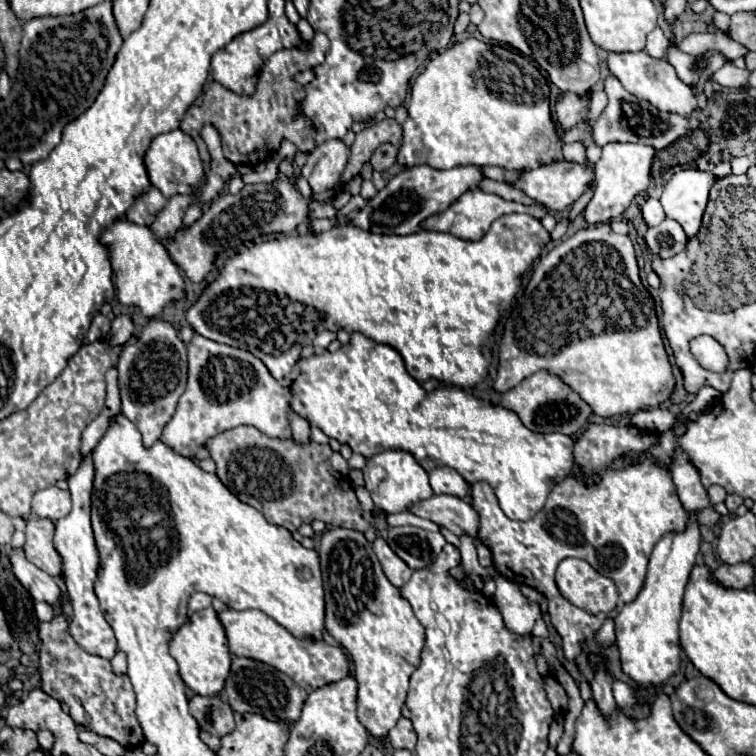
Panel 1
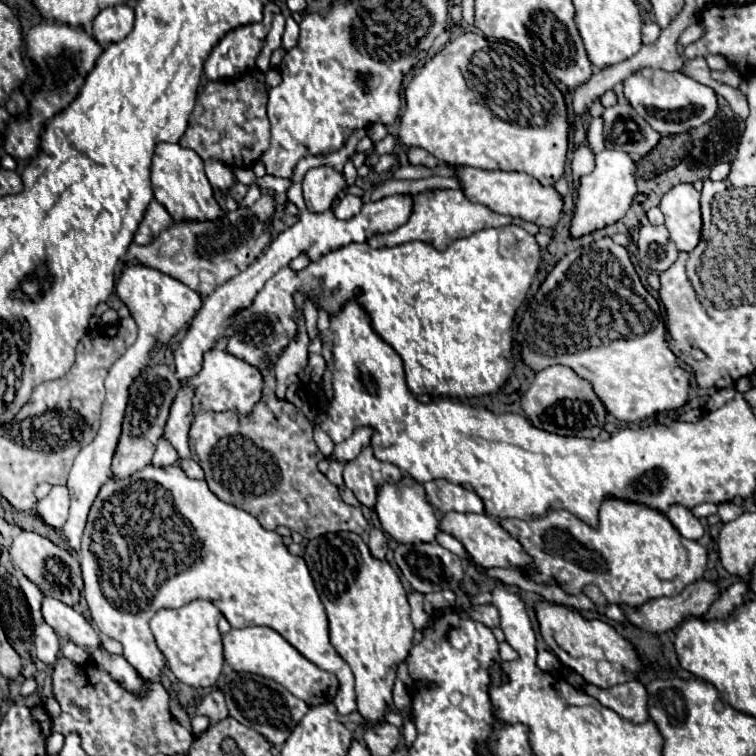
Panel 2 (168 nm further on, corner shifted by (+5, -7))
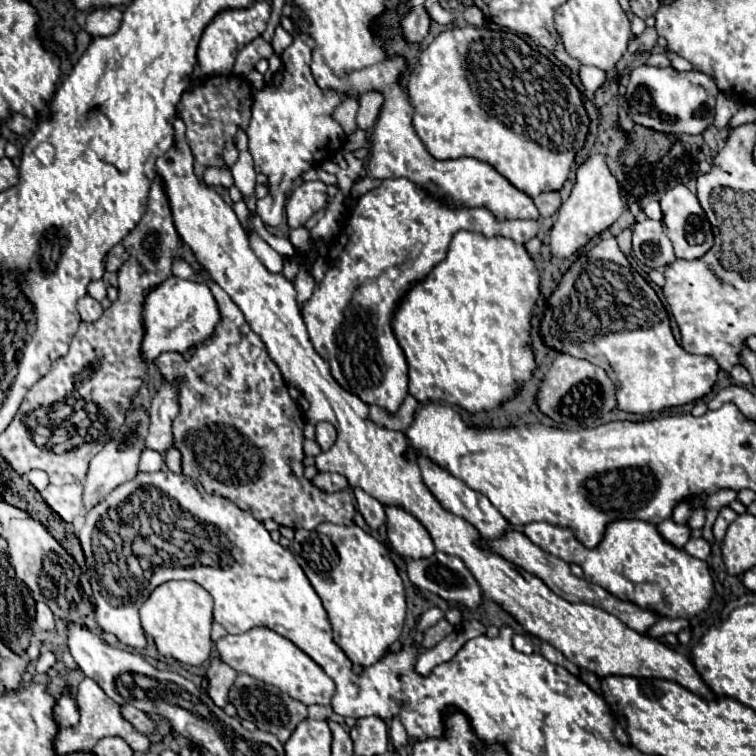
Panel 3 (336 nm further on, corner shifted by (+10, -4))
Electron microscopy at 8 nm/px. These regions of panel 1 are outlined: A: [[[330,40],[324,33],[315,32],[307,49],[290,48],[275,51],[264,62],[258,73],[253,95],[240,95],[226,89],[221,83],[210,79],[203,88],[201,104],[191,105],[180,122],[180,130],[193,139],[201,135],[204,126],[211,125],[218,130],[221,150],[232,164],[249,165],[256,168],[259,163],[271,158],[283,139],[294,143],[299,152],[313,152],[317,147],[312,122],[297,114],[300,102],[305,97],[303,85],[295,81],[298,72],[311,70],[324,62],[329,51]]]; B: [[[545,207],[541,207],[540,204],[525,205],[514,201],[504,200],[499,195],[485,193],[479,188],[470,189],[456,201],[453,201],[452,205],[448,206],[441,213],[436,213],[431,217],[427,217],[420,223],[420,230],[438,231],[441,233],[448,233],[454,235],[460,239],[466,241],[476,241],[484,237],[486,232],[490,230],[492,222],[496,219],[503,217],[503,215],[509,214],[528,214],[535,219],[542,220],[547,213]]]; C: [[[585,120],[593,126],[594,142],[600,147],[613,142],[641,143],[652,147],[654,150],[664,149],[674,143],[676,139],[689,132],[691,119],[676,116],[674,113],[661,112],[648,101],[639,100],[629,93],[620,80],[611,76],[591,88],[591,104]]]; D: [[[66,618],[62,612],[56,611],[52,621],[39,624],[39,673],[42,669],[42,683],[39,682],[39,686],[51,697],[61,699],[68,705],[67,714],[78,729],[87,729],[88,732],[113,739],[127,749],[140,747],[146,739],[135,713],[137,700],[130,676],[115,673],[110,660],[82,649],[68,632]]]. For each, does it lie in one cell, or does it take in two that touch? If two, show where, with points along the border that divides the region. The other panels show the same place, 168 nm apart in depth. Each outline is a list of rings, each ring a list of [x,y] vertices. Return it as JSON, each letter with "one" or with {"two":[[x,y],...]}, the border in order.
{"A":"one","B":"one","C":{"two":[[602,81],[607,103],[592,125]]},"D":"one"}

